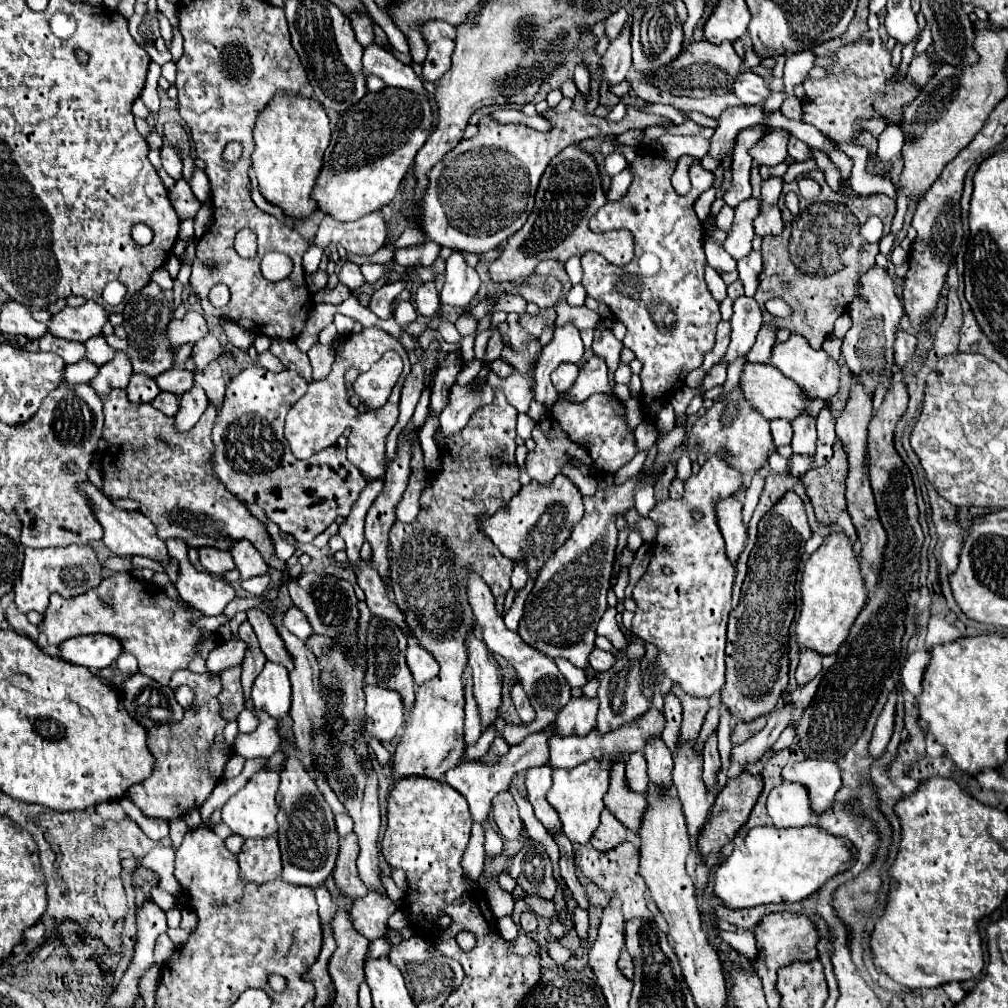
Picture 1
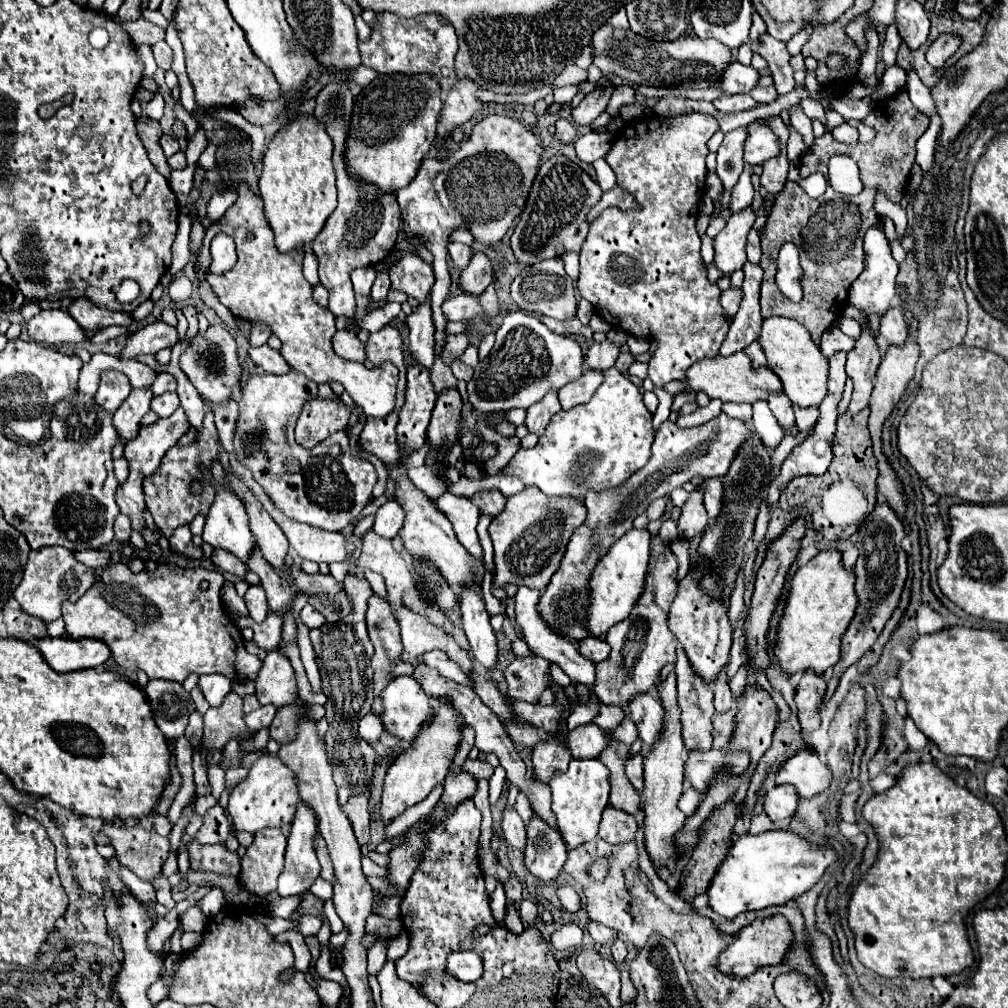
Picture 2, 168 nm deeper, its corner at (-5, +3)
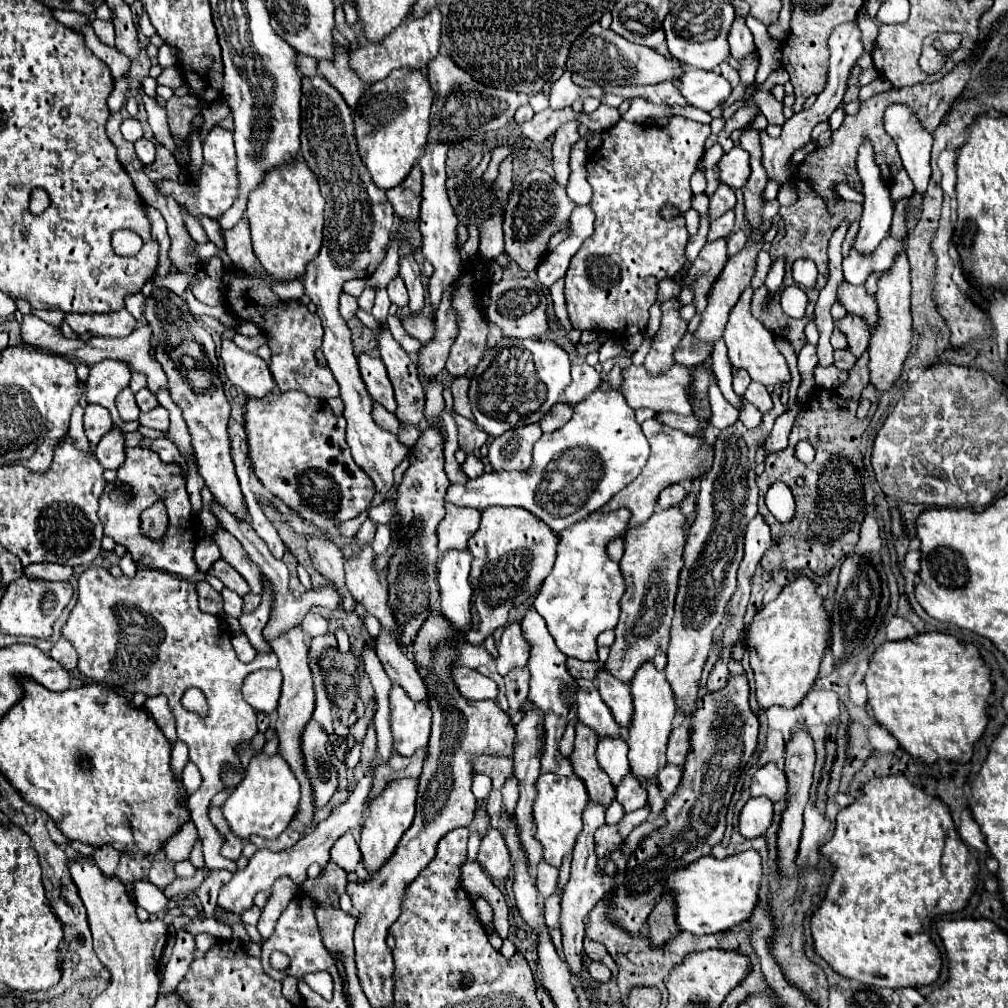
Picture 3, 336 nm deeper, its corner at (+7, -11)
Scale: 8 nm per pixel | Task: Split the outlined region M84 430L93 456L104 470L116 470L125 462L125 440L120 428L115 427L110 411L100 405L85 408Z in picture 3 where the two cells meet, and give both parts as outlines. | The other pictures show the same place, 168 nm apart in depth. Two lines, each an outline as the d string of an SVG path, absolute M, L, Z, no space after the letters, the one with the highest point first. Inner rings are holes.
M90 404L85 408L84 430L89 440L89 446L92 451L97 449L100 439L110 430L115 428L110 411L100 405Z
M115 427L105 434L92 454L104 470L118 471L118 467L125 462L125 440L120 428Z

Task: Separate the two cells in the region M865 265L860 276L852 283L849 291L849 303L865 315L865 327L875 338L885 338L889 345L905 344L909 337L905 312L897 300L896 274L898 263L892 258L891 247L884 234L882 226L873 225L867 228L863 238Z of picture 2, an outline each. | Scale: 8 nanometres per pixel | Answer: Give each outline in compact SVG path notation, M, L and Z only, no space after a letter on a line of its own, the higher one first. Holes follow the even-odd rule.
M873 225L867 228L863 238L865 254L865 265L860 276L852 283L849 291L849 303L858 308L865 315L865 327L875 338L879 335L879 321L881 316L891 308L897 300L896 274L898 274L898 263L892 258L891 247L884 234L882 226Z
M896 301L891 305L891 308L881 316L879 321L880 338L885 338L889 345L905 344L905 340L909 337L909 328L906 323L905 312Z

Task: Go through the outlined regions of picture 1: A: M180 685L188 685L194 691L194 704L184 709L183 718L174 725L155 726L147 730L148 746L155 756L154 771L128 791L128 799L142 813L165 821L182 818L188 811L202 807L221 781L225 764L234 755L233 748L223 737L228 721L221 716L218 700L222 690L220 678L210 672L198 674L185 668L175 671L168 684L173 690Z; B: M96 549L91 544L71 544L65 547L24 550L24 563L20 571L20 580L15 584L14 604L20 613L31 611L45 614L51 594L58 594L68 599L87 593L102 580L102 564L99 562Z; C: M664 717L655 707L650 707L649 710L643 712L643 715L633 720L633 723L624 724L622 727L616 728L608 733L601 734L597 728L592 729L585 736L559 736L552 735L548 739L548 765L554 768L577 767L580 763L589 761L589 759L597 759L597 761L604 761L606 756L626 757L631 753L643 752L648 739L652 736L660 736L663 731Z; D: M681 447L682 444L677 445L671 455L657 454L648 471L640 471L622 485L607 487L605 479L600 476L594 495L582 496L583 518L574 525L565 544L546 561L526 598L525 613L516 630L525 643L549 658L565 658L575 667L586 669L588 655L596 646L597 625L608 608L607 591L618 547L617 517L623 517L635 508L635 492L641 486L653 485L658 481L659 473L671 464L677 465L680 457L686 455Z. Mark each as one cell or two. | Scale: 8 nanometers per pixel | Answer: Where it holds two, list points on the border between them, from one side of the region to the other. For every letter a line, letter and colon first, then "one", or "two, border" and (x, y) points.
A: one
B: one
C: one
D: one

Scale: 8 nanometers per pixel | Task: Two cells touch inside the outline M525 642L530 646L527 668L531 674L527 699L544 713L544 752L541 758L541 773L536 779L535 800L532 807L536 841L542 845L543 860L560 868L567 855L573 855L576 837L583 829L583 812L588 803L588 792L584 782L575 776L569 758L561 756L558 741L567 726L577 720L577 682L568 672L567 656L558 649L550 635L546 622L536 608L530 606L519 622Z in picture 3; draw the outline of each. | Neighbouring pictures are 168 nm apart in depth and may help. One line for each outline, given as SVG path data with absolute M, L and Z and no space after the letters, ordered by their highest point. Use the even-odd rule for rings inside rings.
M530 606L519 622L525 642L530 646L527 668L531 674L527 699L544 713L545 728L544 752L541 758L541 773L553 773L561 776L575 775L569 758L561 756L558 741L564 735L567 726L577 720L577 682L568 672L567 656L558 649L556 641L550 635L546 622L536 608Z
M540 773L536 779L535 800L532 807L536 841L542 845L543 860L560 868L567 855L573 855L576 837L583 829L583 812L588 803L588 792L579 776Z

